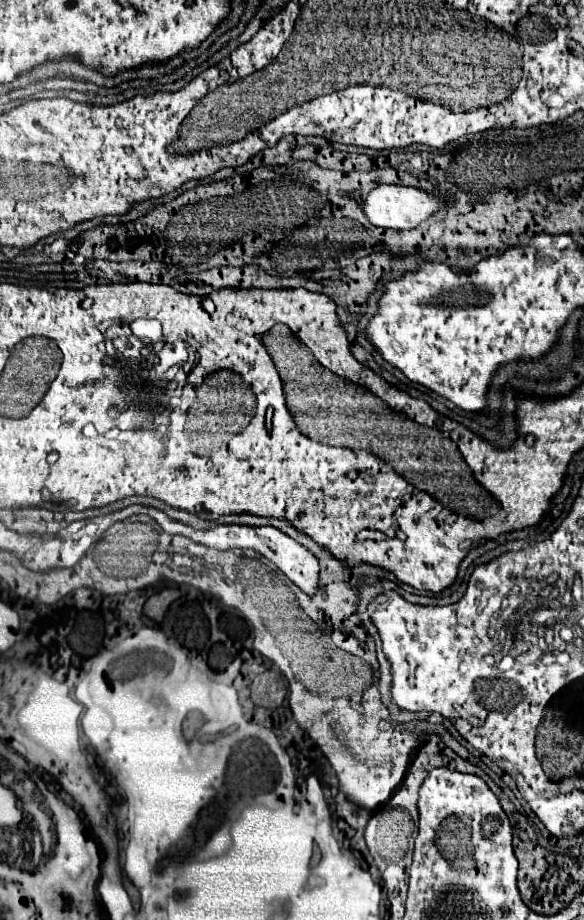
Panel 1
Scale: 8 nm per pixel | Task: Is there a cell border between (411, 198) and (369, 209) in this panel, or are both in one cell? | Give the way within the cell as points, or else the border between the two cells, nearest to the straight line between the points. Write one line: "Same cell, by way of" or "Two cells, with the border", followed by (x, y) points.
Same cell, by way of (390, 205)

